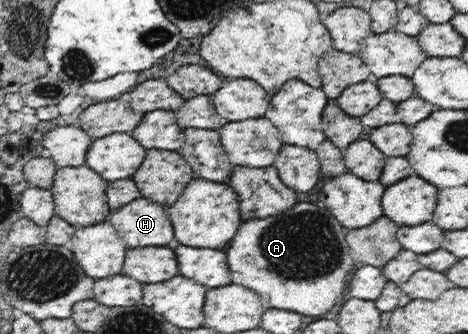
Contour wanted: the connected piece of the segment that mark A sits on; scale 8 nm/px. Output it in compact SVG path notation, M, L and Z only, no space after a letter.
M300 202L278 216L244 222L224 251L234 284L258 292L270 308L286 309L314 318L321 318L341 301L350 274L357 266L350 256L344 227L326 208L308 202Z

